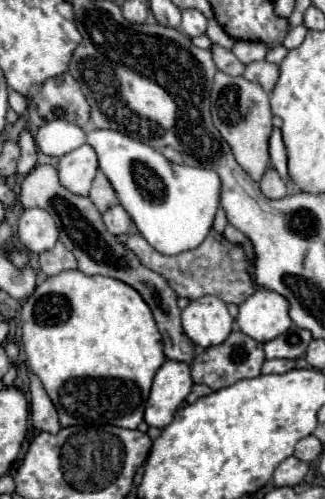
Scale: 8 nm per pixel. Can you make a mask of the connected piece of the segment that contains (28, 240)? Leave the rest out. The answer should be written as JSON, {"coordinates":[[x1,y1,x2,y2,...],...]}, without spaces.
{"coordinates":[[37,207,23,211,17,231,21,243,33,253,43,253,47,249,53,249,53,245,59,239,59,229,53,217,45,209]]}

